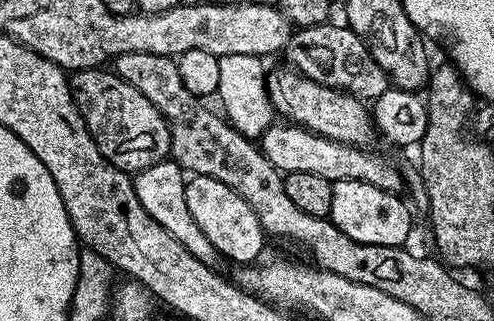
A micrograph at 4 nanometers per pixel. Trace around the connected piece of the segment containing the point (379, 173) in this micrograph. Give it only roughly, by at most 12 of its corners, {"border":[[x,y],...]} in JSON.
{"border":[[289,121],[262,134],[264,157],[283,173],[368,181],[401,192],[392,164],[373,150]]}

